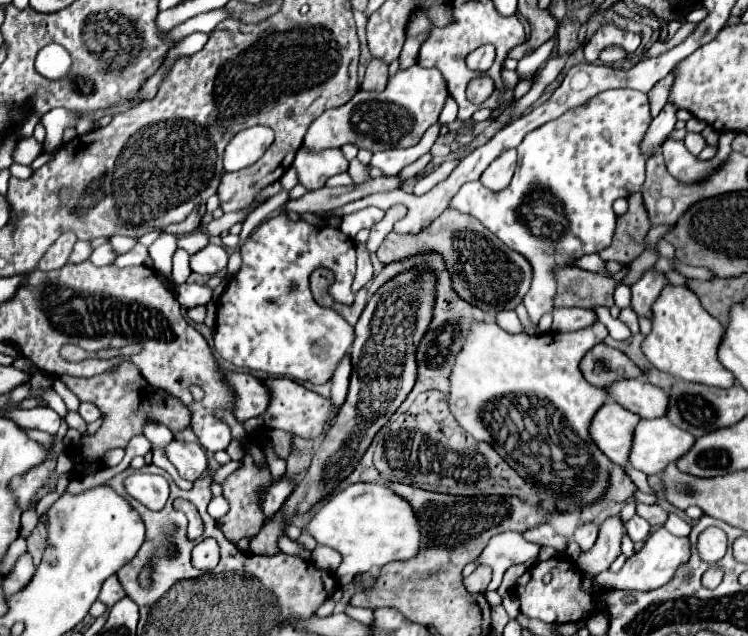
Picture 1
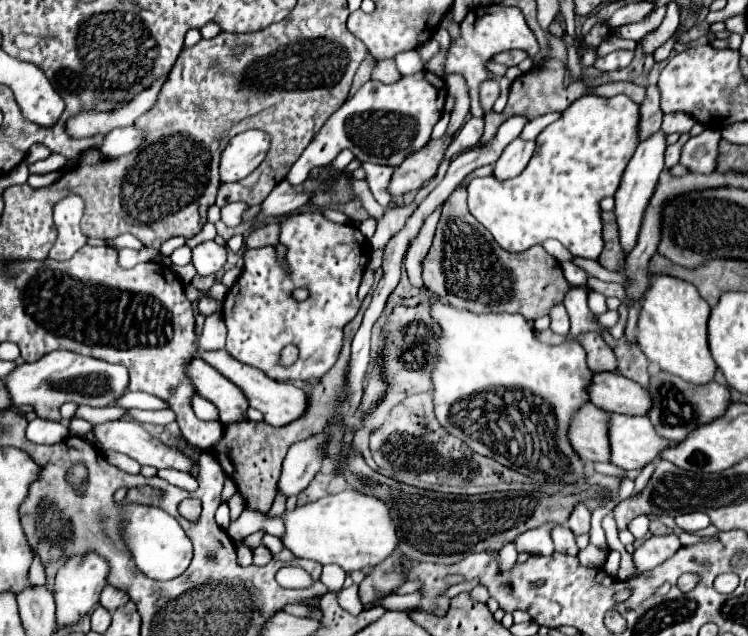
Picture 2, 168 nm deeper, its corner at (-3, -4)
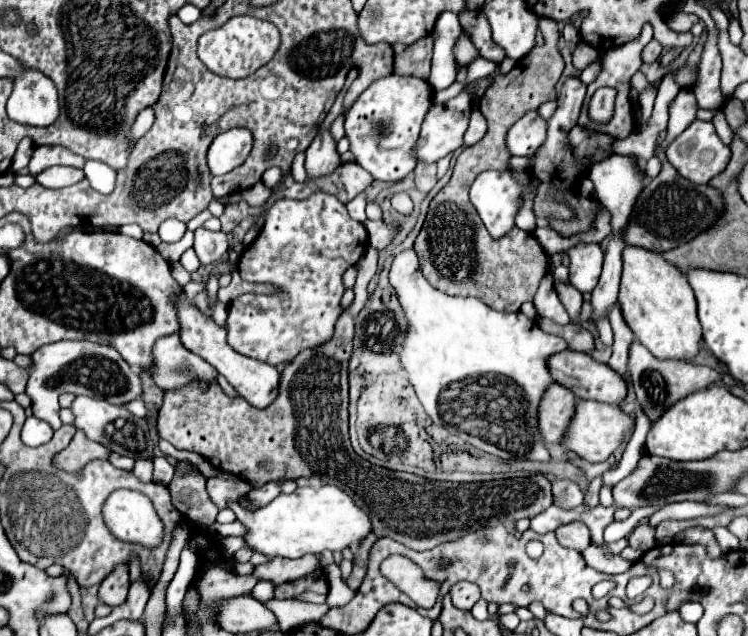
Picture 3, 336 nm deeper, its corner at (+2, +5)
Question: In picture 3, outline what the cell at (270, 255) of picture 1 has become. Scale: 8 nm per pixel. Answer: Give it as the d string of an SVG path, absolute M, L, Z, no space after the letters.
M327 193L303 201L275 201L257 239L243 251L237 269L251 283L275 283L283 295L245 293L233 299L227 311L227 341L247 357L273 367L291 363L301 351L321 347L333 337L335 323L343 313L343 273L353 267L367 249L363 223L353 221L345 205Z

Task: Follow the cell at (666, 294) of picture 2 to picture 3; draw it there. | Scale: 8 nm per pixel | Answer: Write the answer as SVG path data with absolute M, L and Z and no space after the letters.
M625 247L619 303L623 317L637 341L657 359L693 361L701 351L701 325L697 319L697 299L687 277L667 263L659 253L641 247Z

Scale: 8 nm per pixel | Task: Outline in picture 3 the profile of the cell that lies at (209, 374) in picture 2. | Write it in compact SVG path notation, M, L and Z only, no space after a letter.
M179 335L161 337L155 347L155 371L153 381L161 389L181 387L181 383L189 383L189 379L217 379L217 369L211 367L205 359L191 353L181 345Z

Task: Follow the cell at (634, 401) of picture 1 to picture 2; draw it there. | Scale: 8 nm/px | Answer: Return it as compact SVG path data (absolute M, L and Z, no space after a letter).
M614 372L592 374L588 398L594 406L628 416L644 416L650 410L650 394L630 378Z

